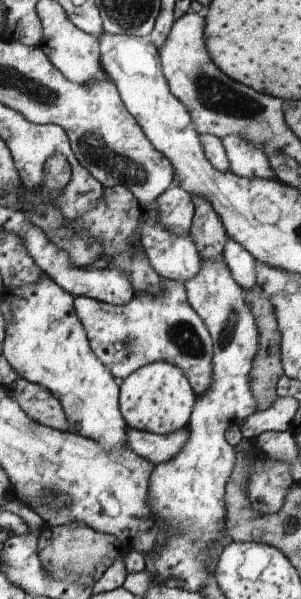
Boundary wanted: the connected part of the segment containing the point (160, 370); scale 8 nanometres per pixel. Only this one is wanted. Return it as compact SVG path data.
M152 362L139 367L120 380L121 414L128 428L155 434L169 434L186 428L196 405L196 395L188 376L178 366L168 362Z

